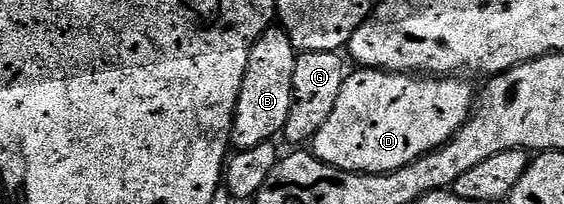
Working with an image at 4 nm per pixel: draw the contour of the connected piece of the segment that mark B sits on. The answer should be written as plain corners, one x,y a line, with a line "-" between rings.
273,25
267,27
254,41
250,49
250,61
246,65
246,77
242,77
242,89
238,93
238,105
236,114
232,121
232,141
231,146
236,151
254,149
254,145
262,145
275,140
284,130
290,117
290,105
292,104
292,90
294,89
294,65
297,57
296,46
290,41
290,37
283,27

